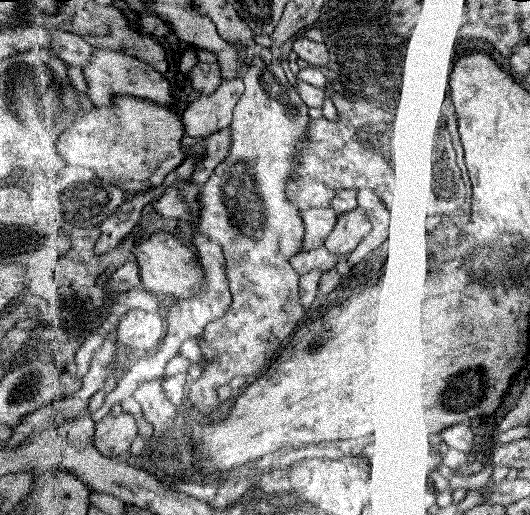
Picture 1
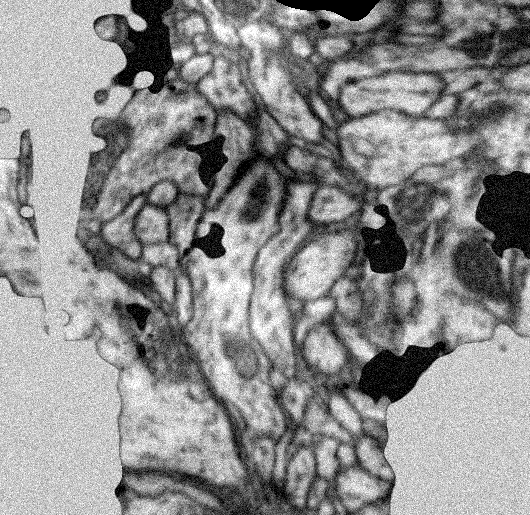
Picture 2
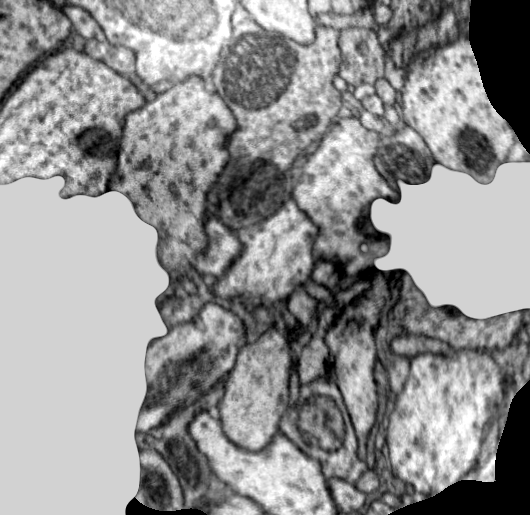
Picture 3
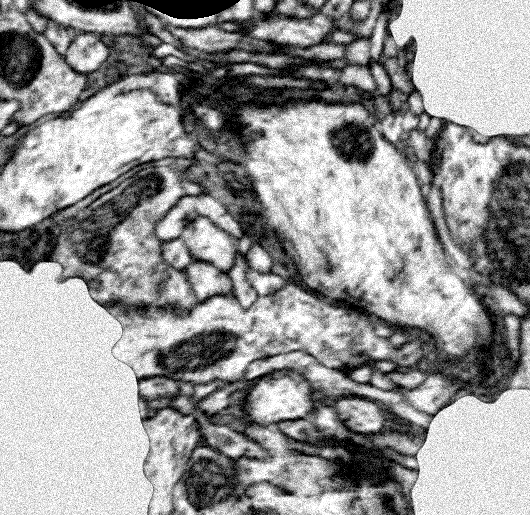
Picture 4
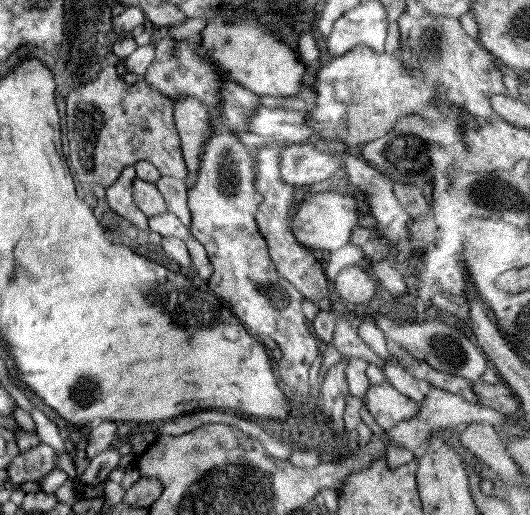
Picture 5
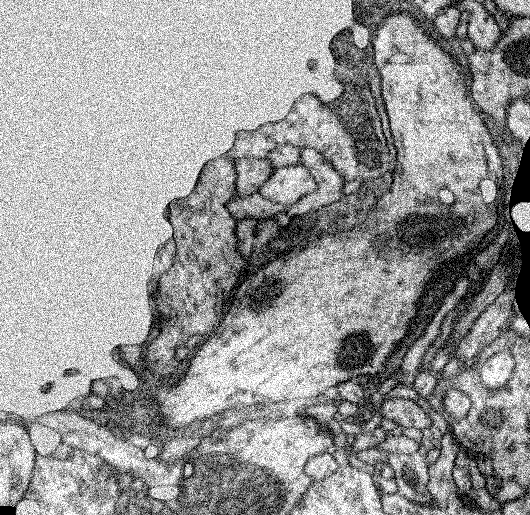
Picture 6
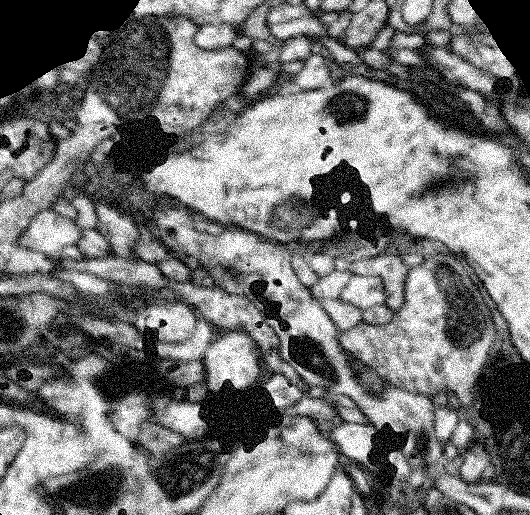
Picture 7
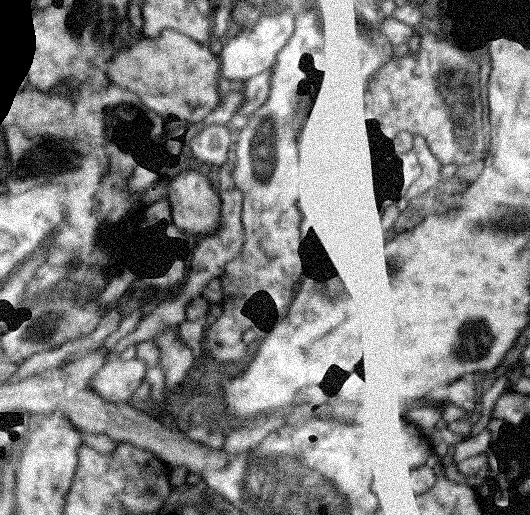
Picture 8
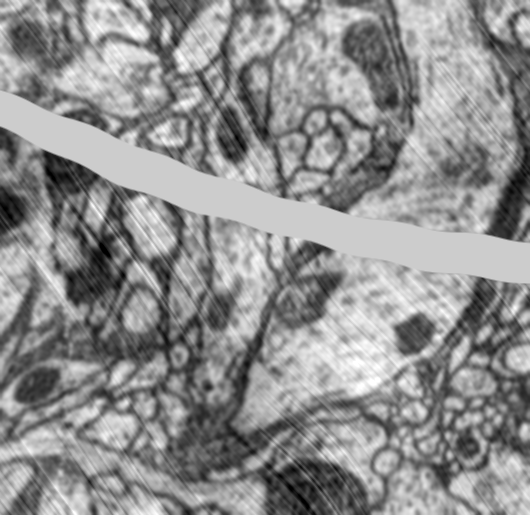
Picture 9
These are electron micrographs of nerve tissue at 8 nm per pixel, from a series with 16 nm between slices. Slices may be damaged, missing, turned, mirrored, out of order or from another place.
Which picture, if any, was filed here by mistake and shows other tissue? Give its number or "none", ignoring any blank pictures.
3

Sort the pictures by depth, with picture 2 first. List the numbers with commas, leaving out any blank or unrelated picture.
2, 5, 9, 7, 8, 6, 1, 4

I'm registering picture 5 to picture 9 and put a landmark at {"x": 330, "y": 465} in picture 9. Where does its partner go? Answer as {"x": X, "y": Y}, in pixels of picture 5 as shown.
{"x": 212, "y": 467}

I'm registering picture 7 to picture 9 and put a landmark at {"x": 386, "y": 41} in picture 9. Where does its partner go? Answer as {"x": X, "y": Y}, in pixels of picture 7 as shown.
{"x": 483, "y": 305}

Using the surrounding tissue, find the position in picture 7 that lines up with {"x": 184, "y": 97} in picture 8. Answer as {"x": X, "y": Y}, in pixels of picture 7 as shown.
{"x": 282, "y": 439}

